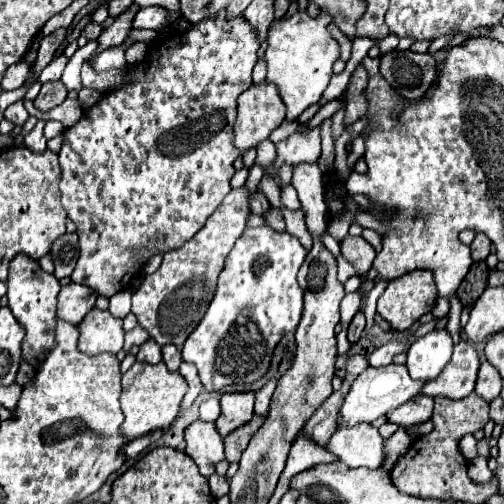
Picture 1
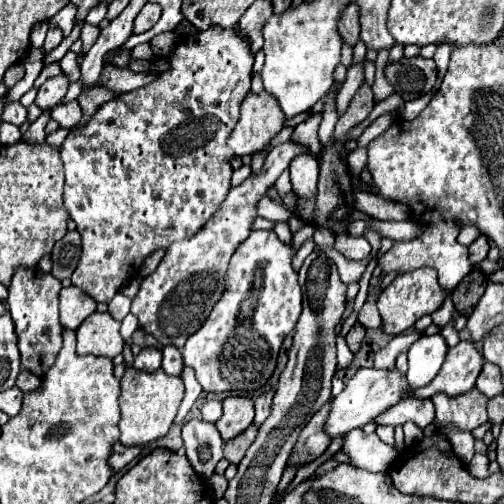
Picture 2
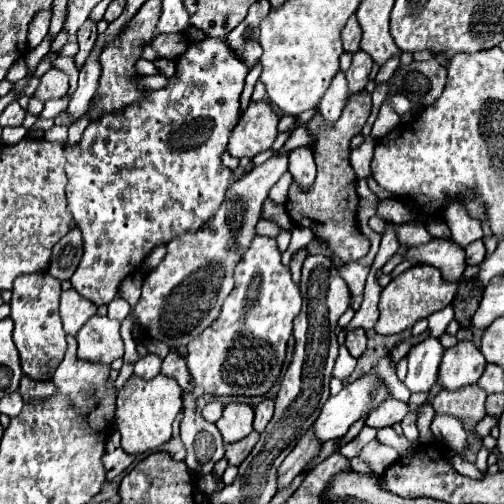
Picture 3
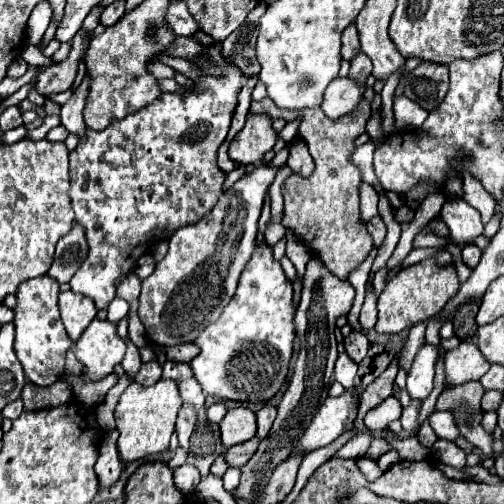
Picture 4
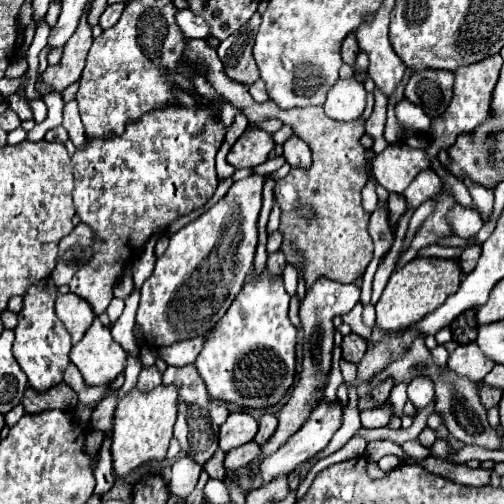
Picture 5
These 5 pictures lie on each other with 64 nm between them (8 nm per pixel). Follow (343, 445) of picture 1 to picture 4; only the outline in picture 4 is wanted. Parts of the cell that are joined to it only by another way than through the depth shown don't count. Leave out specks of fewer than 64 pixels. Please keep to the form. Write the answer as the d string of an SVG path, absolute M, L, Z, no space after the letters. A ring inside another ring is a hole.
M390 450L390 452L384 452L382 456L378 456L376 464L378 464L378 468L384 472L384 470L388 470L392 464L396 464L398 460L400 460L398 452L396 452L396 450Z

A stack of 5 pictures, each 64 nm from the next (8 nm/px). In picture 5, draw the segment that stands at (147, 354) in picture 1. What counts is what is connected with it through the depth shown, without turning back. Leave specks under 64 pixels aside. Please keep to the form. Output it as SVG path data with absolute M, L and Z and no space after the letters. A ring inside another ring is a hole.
M150 366L150 368L142 368L140 376L138 376L138 384L136 388L142 390L142 392L148 392L152 388L156 388L158 384L162 384L162 374L156 366Z

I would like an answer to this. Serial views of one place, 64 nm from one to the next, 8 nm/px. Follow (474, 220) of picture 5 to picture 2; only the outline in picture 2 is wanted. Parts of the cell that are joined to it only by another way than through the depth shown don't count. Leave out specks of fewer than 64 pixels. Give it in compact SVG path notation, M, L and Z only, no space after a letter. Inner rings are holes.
M468 226L468 228L460 228L458 242L464 244L464 246L470 246L472 240L476 240L478 236L480 236L480 230L478 230L478 228L472 228L472 226Z

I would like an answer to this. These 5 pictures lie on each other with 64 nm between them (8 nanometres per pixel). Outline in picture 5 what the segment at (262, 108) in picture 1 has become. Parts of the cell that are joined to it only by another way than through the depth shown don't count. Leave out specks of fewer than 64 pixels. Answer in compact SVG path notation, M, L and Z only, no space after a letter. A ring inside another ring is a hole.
M248 126L228 152L228 162L236 168L256 168L262 164L274 148L272 134L258 126Z

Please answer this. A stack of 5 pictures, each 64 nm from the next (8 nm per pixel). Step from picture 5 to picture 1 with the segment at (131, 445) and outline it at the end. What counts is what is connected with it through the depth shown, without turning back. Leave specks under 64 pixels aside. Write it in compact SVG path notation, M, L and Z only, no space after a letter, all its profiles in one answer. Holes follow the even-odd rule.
M134 362L128 372L122 376L122 392L120 392L120 406L124 412L124 424L122 432L126 440L134 440L138 436L148 434L156 428L166 428L174 422L174 418L180 412L180 402L188 390L186 378L180 372L172 372L166 368L164 362L158 364L146 364L146 362Z

